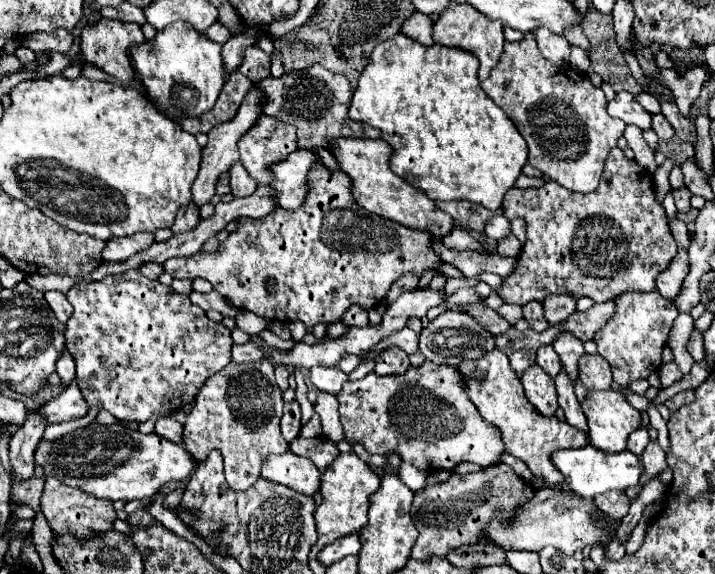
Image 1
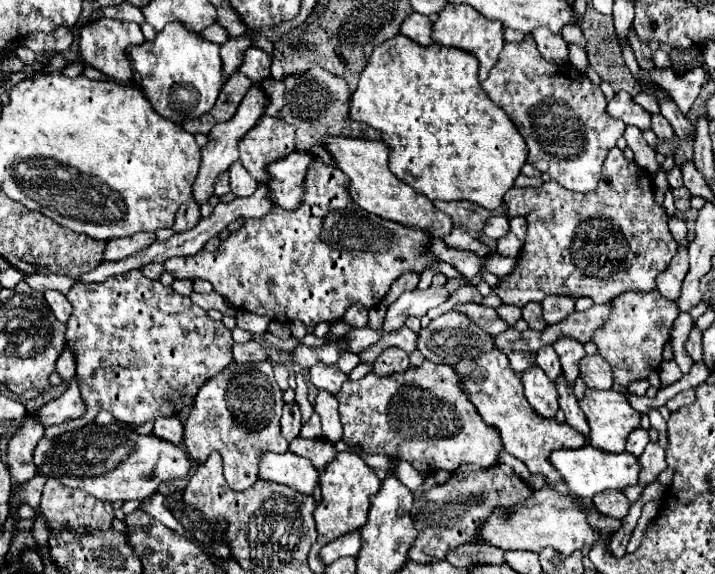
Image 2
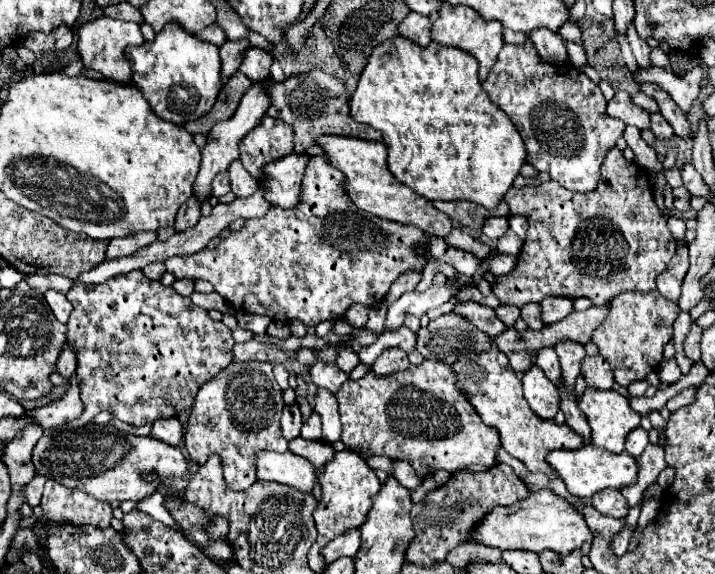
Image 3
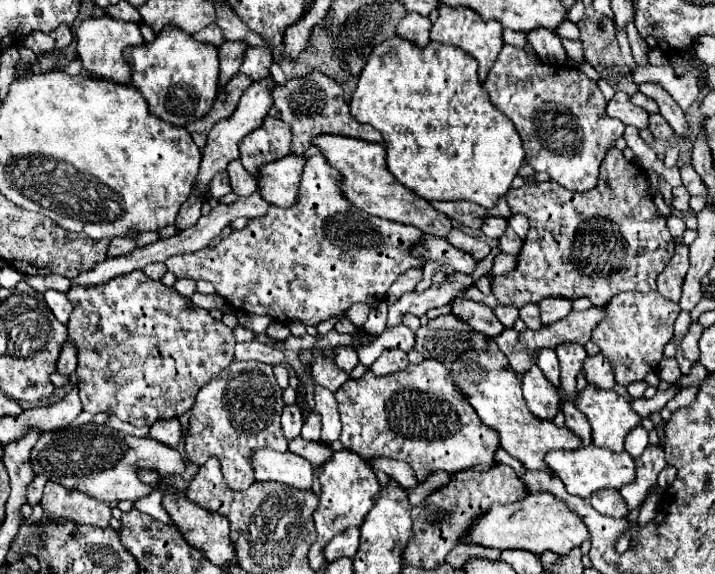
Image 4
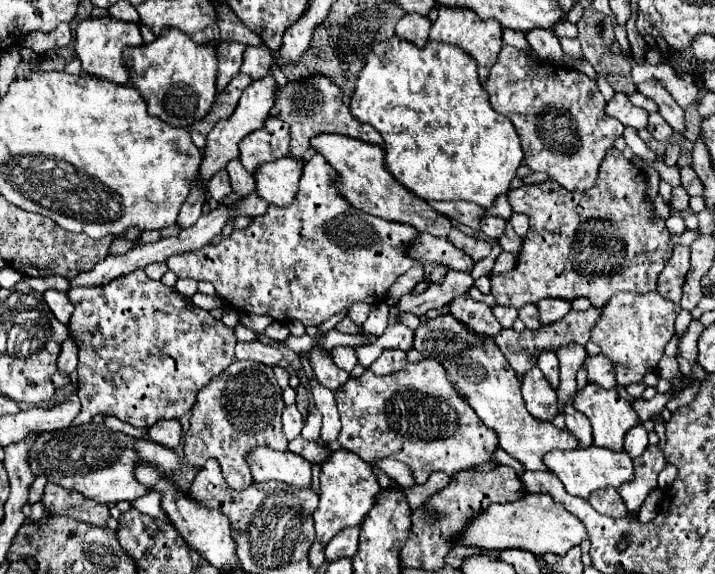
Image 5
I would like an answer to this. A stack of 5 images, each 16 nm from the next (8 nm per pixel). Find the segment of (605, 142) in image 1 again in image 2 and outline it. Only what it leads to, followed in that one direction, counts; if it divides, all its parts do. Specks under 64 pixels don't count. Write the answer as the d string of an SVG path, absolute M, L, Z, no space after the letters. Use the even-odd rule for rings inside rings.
M526 34L526 38L518 44L504 44L500 60L492 68L490 76L482 82L482 88L490 96L490 100L508 114L508 118L514 122L514 126L526 140L528 162L534 168L538 168L540 172L556 180L560 186L574 192L592 192L598 186L602 164L608 152L616 146L616 140L624 134L626 124L622 120L608 116L604 92L598 86L594 86L586 74L580 74L576 68L570 66L564 68L548 64L548 60L540 56L536 42L532 40L532 34Z

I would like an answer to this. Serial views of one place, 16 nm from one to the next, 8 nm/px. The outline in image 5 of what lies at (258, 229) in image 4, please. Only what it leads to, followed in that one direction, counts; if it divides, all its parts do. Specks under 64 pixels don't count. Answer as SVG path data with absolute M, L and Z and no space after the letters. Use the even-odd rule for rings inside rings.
M322 154L312 156L304 166L300 192L292 208L276 208L272 204L264 216L254 218L244 230L232 232L216 246L204 246L190 254L170 256L166 260L168 270L172 270L178 278L212 282L216 294L236 310L244 310L248 314L268 314L278 322L300 320L304 326L318 326L334 314L348 310L354 302L380 302L396 282L396 274L404 274L414 264L420 264L408 254L408 248L416 242L420 232L412 226L376 218L352 208L352 204L340 196L336 178L338 172L324 160Z

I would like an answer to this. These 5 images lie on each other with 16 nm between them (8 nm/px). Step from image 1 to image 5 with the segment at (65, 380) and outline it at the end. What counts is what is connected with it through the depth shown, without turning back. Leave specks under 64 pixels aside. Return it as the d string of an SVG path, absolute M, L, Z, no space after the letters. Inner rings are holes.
M66 340L62 344L62 352L60 352L60 358L58 358L58 370L62 374L70 374L70 372L76 370L76 364L78 364L76 354L78 354L76 344L72 340Z

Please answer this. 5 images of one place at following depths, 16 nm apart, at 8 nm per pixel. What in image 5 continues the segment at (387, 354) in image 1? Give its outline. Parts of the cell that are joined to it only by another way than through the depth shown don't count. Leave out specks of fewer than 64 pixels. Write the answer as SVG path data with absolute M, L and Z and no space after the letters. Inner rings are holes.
M384 350L380 354L380 358L370 366L370 370L376 376L384 376L384 374L398 372L398 370L402 370L406 366L408 366L408 360L406 360L406 352L404 350Z

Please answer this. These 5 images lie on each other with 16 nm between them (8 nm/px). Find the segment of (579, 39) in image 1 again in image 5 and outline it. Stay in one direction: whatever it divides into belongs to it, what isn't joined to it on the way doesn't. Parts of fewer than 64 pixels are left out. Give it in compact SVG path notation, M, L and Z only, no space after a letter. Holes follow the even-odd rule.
M562 20L560 24L554 26L554 34L560 38L578 38L578 28L576 28L576 24Z

